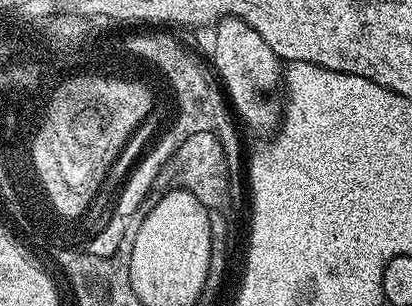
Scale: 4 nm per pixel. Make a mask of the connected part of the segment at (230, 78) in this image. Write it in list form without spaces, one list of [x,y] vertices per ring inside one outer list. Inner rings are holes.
[[[224,16],[215,23],[216,34],[211,35],[211,45],[218,49],[214,64],[215,70],[222,74],[223,91],[227,101],[234,107],[235,113],[240,113],[239,121],[249,126],[252,130],[257,130],[260,134],[271,135],[279,127],[282,117],[280,115],[265,114],[260,111],[262,97],[269,90],[277,90],[282,83],[281,59],[276,53],[258,36],[258,32],[245,30],[240,18]]]

